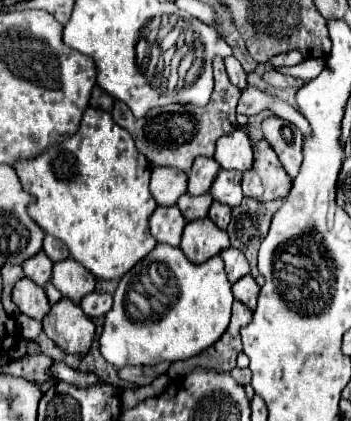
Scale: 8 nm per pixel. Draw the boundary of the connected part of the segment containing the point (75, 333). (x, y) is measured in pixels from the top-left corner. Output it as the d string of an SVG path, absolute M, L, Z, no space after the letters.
M61 298L43 318L43 332L65 354L85 354L95 336L95 324L73 300Z

